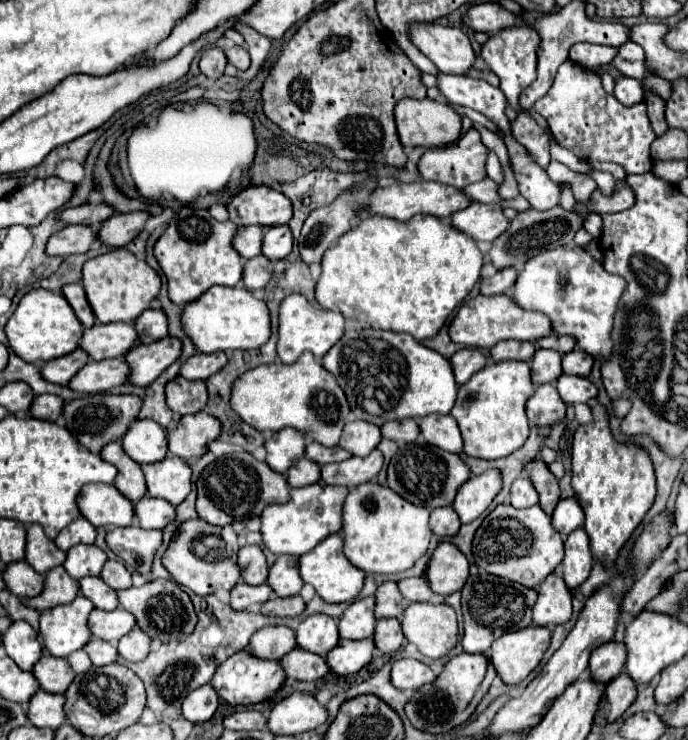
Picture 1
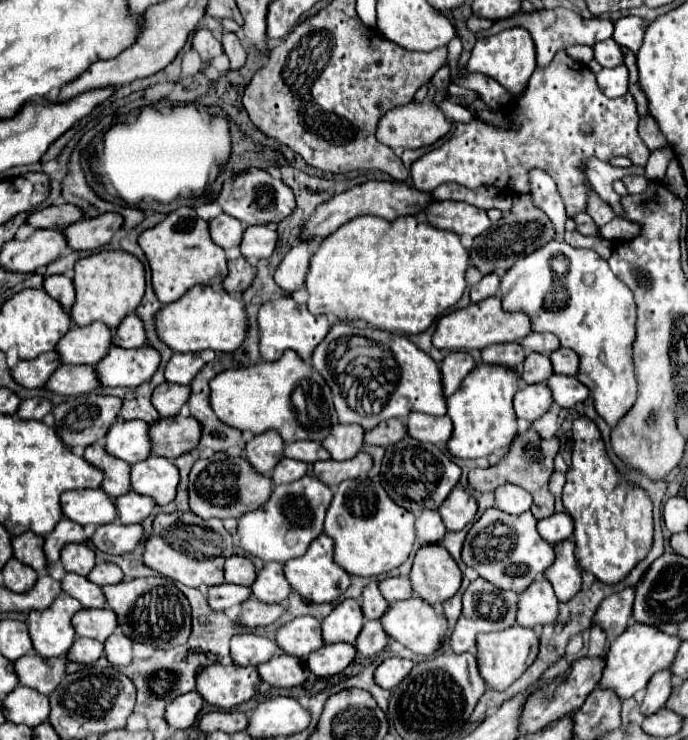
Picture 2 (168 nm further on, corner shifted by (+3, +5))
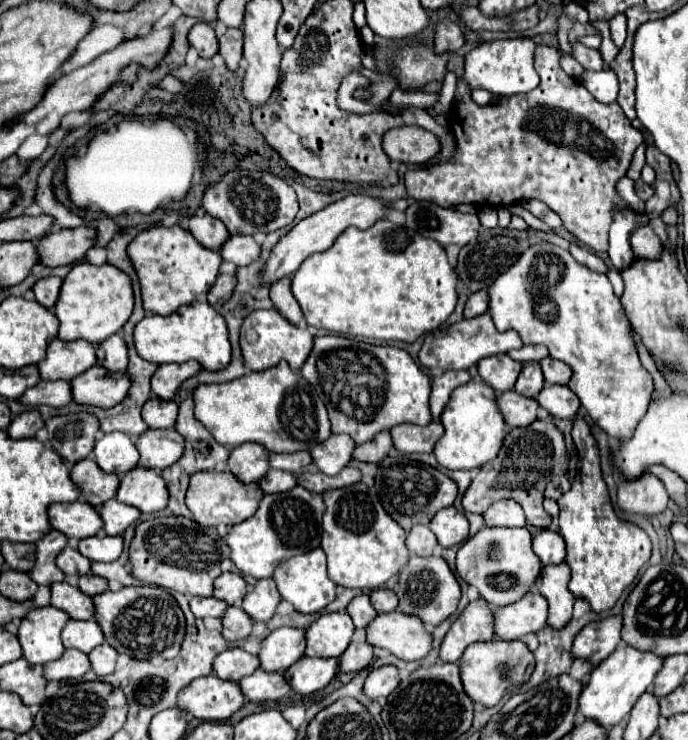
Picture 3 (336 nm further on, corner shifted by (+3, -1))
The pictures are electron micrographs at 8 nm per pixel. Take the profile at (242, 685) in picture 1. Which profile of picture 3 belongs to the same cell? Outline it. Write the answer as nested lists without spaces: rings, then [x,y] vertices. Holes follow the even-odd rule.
[[[216,675],[194,679],[178,693],[178,707],[196,719],[224,721],[244,705],[236,683],[226,683]]]

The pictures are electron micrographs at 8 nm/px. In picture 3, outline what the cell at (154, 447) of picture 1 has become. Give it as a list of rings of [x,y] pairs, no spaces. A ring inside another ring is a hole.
[[[122,433],[102,435],[94,449],[96,465],[106,473],[116,473],[118,477],[126,475],[138,463],[138,449],[134,447],[132,439]]]

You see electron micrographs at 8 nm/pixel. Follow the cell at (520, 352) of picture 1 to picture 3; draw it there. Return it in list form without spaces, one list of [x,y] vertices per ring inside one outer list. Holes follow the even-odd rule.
[[[492,355],[478,363],[478,375],[486,385],[490,385],[496,393],[510,391],[520,375],[522,365],[508,355]]]

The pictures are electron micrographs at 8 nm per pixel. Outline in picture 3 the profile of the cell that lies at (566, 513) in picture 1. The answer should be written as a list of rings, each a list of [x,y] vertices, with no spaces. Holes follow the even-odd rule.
[[[542,529],[532,539],[532,551],[538,555],[540,563],[546,567],[546,565],[558,565],[558,563],[562,563],[566,547],[564,547],[562,537],[558,533]]]

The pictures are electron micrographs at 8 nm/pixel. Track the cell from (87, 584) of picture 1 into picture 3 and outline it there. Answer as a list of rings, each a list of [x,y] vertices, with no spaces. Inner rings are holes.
[[[52,583],[52,599],[50,605],[68,613],[70,619],[94,619],[94,603],[88,595],[82,595],[78,587],[64,583]]]

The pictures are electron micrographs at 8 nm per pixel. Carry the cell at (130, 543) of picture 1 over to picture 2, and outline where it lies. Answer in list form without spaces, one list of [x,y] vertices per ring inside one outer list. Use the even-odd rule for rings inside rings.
[[[108,523],[96,529],[92,535],[92,543],[96,549],[108,555],[126,555],[132,553],[144,535],[142,525],[124,525],[124,523]]]

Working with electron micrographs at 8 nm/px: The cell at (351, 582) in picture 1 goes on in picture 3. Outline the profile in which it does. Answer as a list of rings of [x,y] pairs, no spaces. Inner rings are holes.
[[[320,547],[316,551],[308,551],[304,555],[292,557],[286,563],[278,565],[272,579],[276,581],[280,597],[284,601],[292,603],[294,609],[300,613],[318,613],[336,597],[336,587],[334,587],[334,583],[330,583],[330,579],[326,575],[326,555]]]

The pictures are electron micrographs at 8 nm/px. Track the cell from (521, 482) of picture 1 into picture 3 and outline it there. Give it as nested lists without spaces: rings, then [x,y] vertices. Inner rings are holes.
[[[512,499],[492,503],[484,513],[486,527],[526,527],[526,517],[522,515],[522,507]]]

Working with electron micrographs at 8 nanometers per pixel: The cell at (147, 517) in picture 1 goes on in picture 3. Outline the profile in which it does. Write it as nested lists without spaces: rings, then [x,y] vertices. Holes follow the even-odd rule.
[[[110,499],[106,501],[100,509],[98,509],[102,521],[104,521],[104,527],[102,531],[106,535],[118,535],[118,533],[108,533],[110,529],[118,529],[124,533],[126,527],[130,527],[138,517],[140,517],[140,511],[136,507],[130,507],[130,505],[124,505],[124,503],[118,503],[118,499]]]

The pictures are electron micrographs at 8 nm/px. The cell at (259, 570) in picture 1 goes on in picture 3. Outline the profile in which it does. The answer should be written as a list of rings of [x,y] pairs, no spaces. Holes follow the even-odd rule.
[[[222,573],[214,581],[214,597],[228,605],[240,605],[244,595],[246,595],[246,581],[238,573]]]

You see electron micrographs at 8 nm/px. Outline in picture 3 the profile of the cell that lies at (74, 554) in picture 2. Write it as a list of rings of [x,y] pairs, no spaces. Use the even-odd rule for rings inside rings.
[[[64,547],[64,551],[60,551],[60,555],[56,557],[56,565],[64,571],[64,575],[68,577],[80,577],[90,573],[90,559],[86,559],[84,555],[80,555],[74,547]]]

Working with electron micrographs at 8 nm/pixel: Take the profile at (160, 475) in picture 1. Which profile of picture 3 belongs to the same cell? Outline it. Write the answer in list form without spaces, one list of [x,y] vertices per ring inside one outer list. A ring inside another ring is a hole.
[[[136,467],[120,479],[116,499],[140,509],[142,513],[158,513],[166,507],[168,491],[156,471]]]

